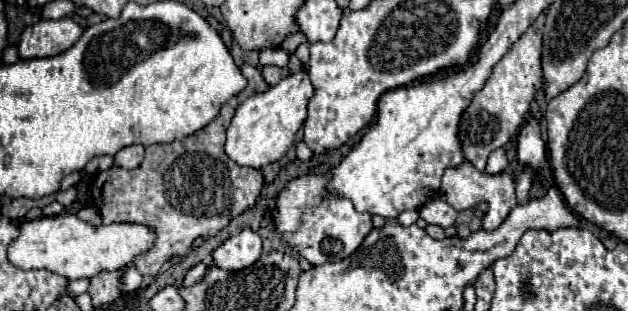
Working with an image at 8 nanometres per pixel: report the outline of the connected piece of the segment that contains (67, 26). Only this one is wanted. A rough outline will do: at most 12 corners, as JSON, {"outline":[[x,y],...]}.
{"outline":[[73,18],[27,26],[19,58],[49,58],[83,34]]}

